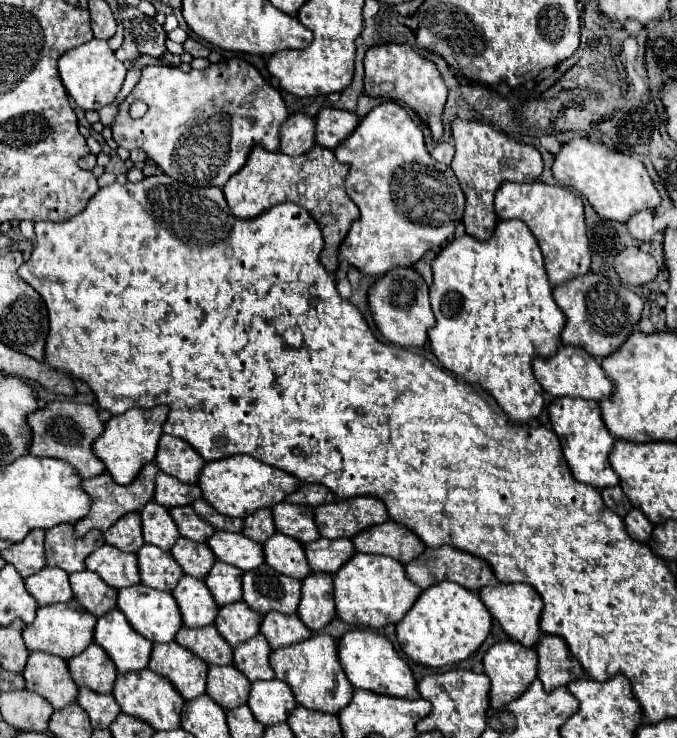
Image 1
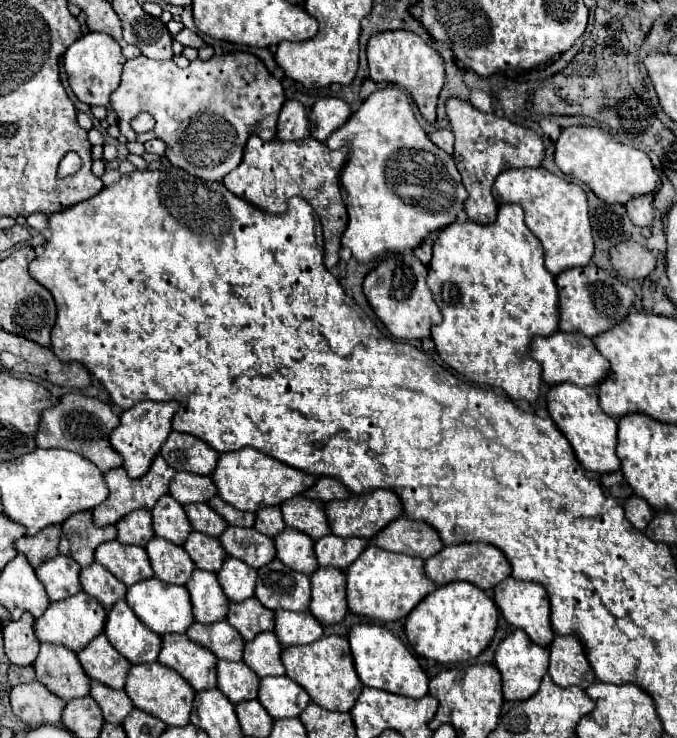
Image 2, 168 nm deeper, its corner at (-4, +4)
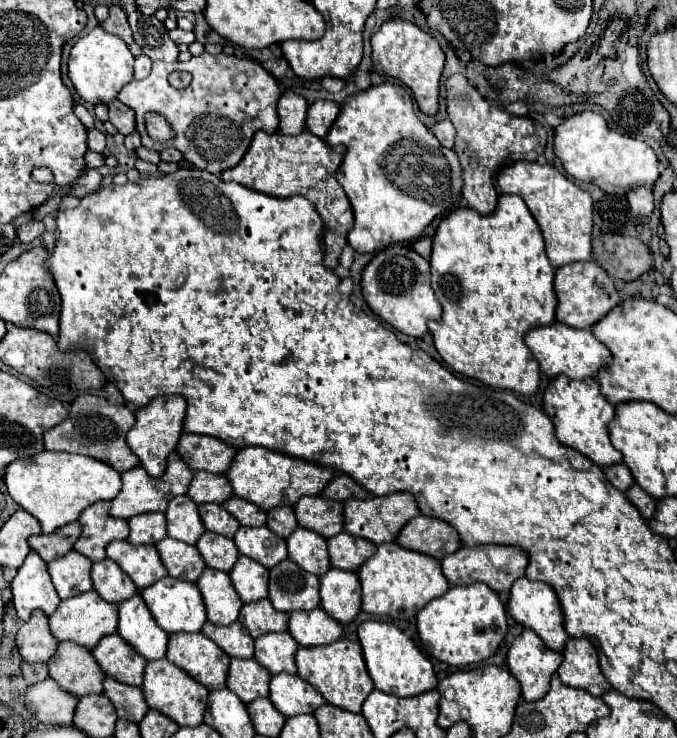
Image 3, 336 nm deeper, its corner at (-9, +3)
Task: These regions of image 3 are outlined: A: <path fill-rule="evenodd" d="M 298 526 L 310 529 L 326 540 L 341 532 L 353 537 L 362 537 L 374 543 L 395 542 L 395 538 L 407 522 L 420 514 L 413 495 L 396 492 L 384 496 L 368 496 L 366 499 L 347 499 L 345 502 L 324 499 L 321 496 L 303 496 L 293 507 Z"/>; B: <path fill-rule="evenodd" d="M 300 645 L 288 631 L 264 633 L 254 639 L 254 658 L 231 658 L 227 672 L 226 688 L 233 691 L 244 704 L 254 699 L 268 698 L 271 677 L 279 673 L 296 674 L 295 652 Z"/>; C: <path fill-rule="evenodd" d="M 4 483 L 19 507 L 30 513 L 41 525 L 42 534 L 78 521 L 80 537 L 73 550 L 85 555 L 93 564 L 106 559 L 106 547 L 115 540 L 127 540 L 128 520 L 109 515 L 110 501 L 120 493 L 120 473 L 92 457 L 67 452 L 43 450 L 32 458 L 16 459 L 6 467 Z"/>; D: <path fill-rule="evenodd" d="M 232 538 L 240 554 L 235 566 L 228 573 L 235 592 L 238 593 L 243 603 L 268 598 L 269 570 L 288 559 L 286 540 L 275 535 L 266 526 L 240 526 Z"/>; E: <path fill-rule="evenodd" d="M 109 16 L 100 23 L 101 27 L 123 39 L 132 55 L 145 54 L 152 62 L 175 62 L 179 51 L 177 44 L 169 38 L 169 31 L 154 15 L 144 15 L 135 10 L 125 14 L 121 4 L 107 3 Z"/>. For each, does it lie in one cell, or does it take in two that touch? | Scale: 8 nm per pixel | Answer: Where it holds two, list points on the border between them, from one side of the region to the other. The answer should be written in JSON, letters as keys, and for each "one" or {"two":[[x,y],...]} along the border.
{"A":{"two":[[342,502],[342,517],[343,531]]},"B":{"two":[[254,657],[263,666],[271,676]]},"C":{"two":[[109,501],[100,500],[90,504],[78,516],[78,520]]},"D":{"two":[[240,555],[244,554],[256,560],[268,570]]},"E":{"two":[[128,15],[126,18],[132,38],[142,53]]}}

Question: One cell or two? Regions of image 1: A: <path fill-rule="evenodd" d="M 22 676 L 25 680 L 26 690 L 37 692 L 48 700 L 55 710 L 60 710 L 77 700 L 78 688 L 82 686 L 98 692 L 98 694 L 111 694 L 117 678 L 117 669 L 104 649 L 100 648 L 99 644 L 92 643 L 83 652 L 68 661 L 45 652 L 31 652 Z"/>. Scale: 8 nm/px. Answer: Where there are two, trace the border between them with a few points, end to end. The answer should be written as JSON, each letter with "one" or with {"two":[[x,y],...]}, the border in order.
{"A":{"two":[[67,661],[69,676],[78,687]]}}

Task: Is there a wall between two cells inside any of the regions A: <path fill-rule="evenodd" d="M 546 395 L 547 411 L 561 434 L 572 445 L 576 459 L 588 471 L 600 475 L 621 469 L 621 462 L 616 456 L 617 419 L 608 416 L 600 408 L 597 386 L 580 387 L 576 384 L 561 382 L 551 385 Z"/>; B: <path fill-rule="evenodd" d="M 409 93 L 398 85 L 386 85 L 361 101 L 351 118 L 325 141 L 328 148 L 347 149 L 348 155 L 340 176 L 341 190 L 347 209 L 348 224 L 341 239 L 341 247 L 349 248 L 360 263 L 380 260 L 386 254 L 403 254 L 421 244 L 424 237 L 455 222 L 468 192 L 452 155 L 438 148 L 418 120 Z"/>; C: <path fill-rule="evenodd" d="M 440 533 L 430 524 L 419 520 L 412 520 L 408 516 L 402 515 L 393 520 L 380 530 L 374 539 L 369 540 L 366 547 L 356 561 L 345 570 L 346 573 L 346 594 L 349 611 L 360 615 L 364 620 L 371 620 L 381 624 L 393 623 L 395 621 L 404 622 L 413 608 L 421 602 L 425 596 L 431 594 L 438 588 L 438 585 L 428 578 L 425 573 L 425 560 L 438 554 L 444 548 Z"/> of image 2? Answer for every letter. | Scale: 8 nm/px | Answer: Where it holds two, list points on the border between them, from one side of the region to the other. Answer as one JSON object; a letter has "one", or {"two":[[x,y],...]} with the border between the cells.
{"A":"one","B":"one","C":{"two":[[369,543],[374,543],[389,551],[421,557],[424,560]]}}

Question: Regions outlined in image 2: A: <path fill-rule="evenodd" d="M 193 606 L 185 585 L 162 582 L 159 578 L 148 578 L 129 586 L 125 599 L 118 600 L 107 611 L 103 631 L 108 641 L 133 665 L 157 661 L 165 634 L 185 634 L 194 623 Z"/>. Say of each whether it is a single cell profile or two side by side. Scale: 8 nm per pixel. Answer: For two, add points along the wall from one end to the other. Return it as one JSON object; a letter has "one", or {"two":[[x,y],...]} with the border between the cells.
{"A":{"two":[[125,598],[127,605],[133,613],[161,637]]}}

